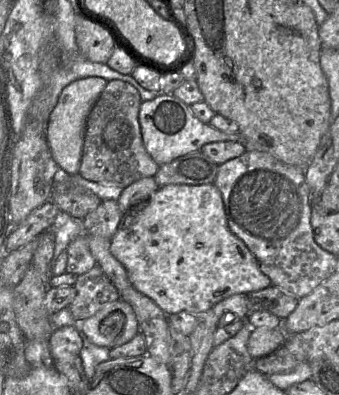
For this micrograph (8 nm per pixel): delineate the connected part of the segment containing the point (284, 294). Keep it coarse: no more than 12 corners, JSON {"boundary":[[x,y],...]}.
{"boundary":[[269,286],[247,294],[248,315],[268,312],[285,319],[299,299]]}

